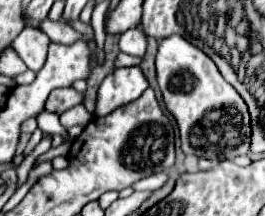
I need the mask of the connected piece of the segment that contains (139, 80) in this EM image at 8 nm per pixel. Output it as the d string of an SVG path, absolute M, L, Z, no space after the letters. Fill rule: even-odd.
M141 67L117 69L115 73L107 75L99 87L95 117L107 115L109 111L115 111L117 107L139 99L139 95L143 95L143 91L147 87L149 87L149 83L147 83Z

